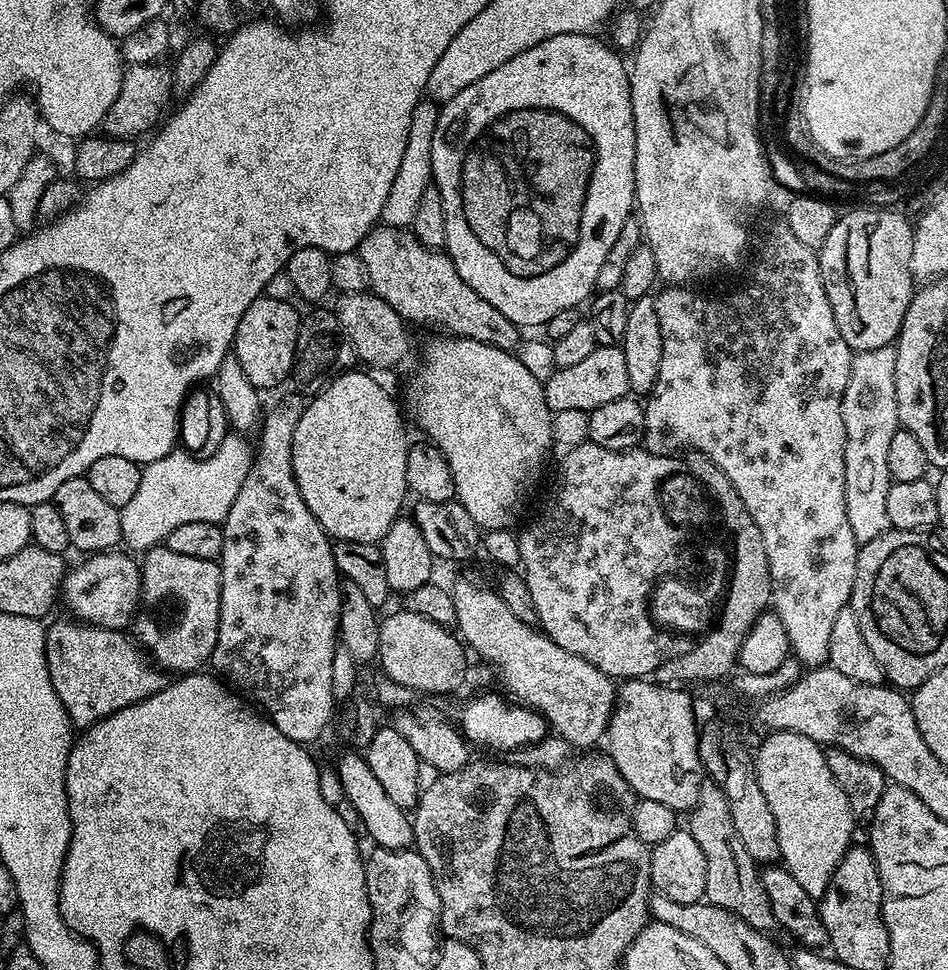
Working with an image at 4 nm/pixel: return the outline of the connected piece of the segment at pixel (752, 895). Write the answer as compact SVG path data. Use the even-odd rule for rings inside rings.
M701 787L698 802L687 820L687 831L691 832L694 842L702 846L702 854L706 858L704 894L707 903L730 910L760 932L771 933L771 928L777 927L774 910L770 910L770 898L766 898L758 865L750 858L750 854L746 854L742 838L738 838L738 830L734 830L734 818L730 818L730 806L724 797L723 787Z

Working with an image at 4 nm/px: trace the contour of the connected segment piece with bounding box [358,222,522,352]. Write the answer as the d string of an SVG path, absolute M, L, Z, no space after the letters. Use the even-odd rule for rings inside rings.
M381 222L369 230L366 238L362 238L358 251L362 266L366 266L371 291L386 301L409 325L429 324L436 328L432 330L439 330L453 338L486 342L507 352L512 352L521 343L522 332L518 325L494 310L494 306L490 306L490 302L478 294L478 290L470 290L470 286L462 282L462 274L458 274L447 251L422 246L422 242L418 242L416 235L408 228L391 228Z

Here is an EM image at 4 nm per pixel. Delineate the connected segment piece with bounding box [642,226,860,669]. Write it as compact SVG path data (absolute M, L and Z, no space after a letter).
M780 226L765 238L748 281L737 292L728 292L725 296L703 296L700 292L691 292L693 289L688 286L668 286L665 289L661 296L655 297L658 326L662 326L662 370L658 370L656 387L644 404L642 447L645 452L663 456L679 453L679 448L700 452L710 458L710 462L714 462L730 482L734 482L738 498L742 498L750 518L754 518L758 530L762 530L762 542L766 542L766 558L770 558L772 579L771 607L778 618L782 618L782 626L786 626L791 655L809 669L827 665L830 630L838 618L838 610L849 607L852 599L860 545L854 538L850 518L846 518L846 426L842 422L842 398L846 394L846 382L850 382L854 353L846 338L842 338L838 322L834 322L834 310L830 310L830 298L826 298L822 282L819 255L810 246L802 246L786 226Z

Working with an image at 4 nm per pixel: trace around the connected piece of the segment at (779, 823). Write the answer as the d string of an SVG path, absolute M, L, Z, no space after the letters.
M769 731L768 736L754 752L756 777L758 786L762 786L762 794L766 794L766 802L770 802L770 810L774 814L774 822L778 830L778 850L782 867L806 890L806 894L821 897L830 886L830 878L842 862L842 858L853 847L852 831L858 827L858 821L850 810L850 802L846 802L846 794L842 794L842 786L834 782L834 774L830 774L830 766L825 749L806 738L806 734L797 732Z

